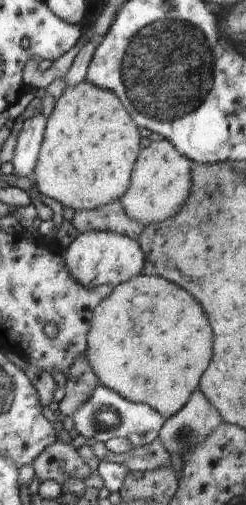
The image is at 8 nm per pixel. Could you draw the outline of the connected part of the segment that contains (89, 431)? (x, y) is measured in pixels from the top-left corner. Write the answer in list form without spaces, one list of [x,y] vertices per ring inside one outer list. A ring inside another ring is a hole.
[[[103,385],[92,392],[89,400],[74,412],[72,419],[74,428],[85,438],[93,438],[95,441],[105,443],[110,438],[121,436],[121,438],[127,438],[135,448],[143,444],[151,444],[158,437],[163,423],[166,422],[162,413],[148,404],[131,402]]]

